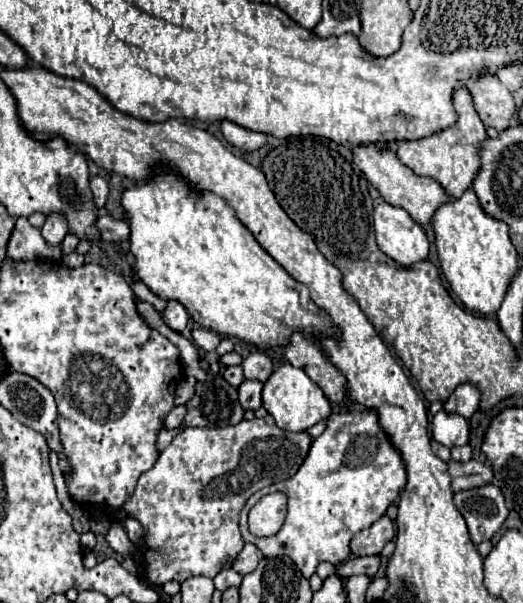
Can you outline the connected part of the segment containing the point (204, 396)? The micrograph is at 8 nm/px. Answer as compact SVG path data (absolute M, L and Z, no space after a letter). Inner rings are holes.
M222 376L214 380L196 382L194 396L186 402L188 414L184 424L192 428L224 428L238 424L244 410L238 402L238 390L228 386Z

